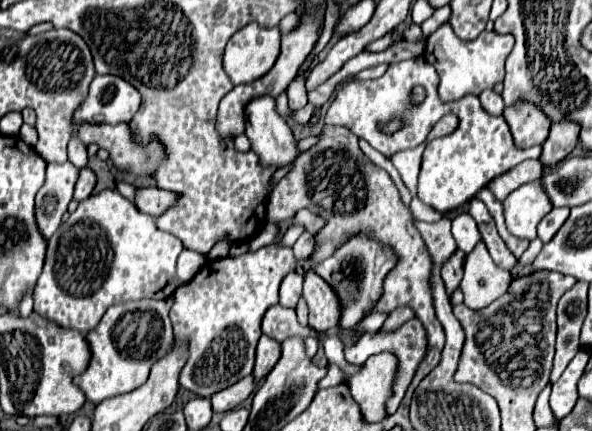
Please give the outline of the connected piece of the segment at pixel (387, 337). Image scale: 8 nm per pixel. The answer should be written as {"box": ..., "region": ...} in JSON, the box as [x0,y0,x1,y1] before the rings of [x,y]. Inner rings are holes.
{"box":[345,318,427,414],"region":[[[413,318],[413,320],[405,322],[403,326],[399,326],[393,332],[383,332],[383,330],[367,332],[359,340],[359,344],[353,344],[351,348],[345,350],[345,360],[349,364],[353,364],[353,366],[361,366],[361,364],[365,364],[365,360],[369,356],[379,354],[379,352],[391,352],[391,354],[397,356],[397,360],[399,360],[399,374],[395,374],[393,396],[387,400],[387,414],[393,414],[399,408],[399,404],[401,404],[401,400],[405,396],[405,390],[409,388],[409,384],[411,384],[411,380],[413,380],[413,376],[415,376],[415,372],[417,372],[417,368],[419,368],[419,364],[421,364],[421,360],[425,356],[425,350],[427,350],[427,332],[425,332],[421,320],[419,318]]]}

